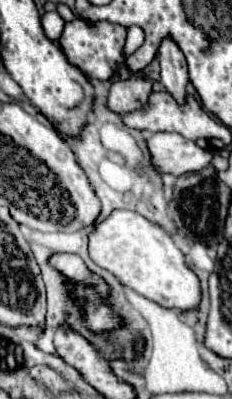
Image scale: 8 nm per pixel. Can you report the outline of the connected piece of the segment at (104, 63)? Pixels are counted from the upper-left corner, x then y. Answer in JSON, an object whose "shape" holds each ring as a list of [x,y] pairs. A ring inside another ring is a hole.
{"shape":[[[74,19],[70,23],[64,25],[64,33],[60,37],[60,47],[62,53],[66,55],[66,59],[76,65],[78,69],[82,69],[88,77],[96,77],[96,79],[112,79],[114,75],[118,75],[120,67],[126,65],[126,53],[124,53],[124,39],[126,39],[126,29],[118,27],[118,25],[110,25],[110,23],[90,23],[84,19]]]}

